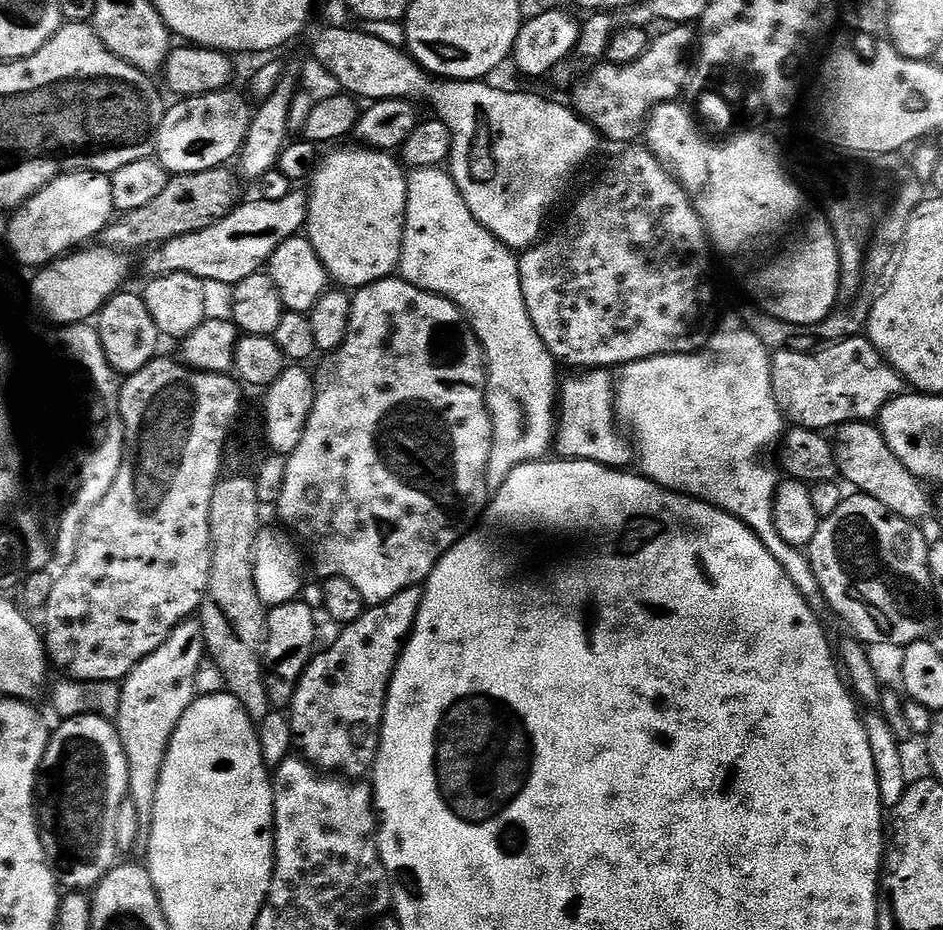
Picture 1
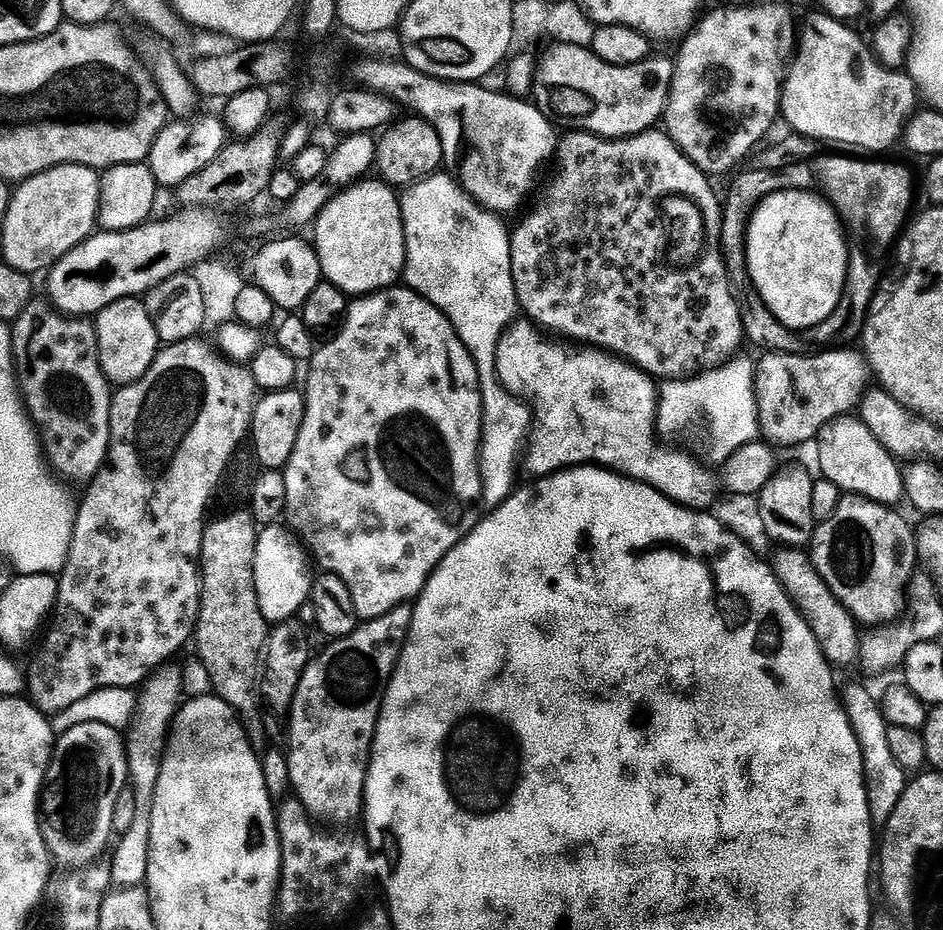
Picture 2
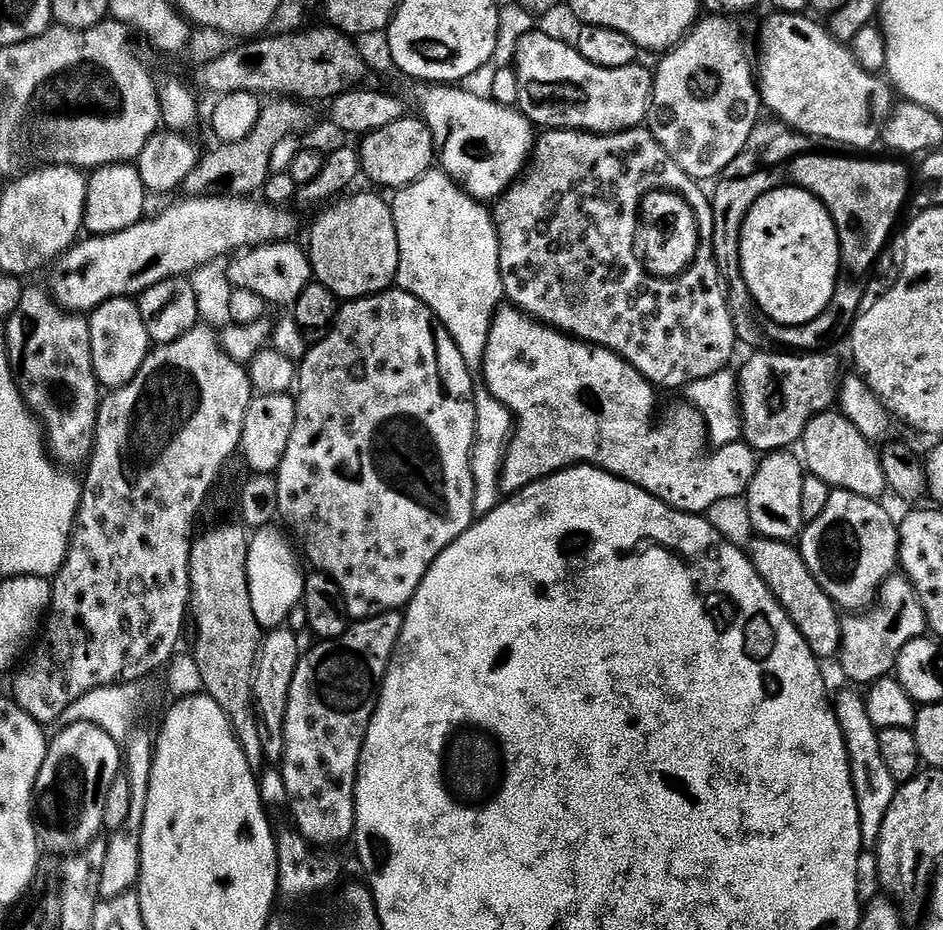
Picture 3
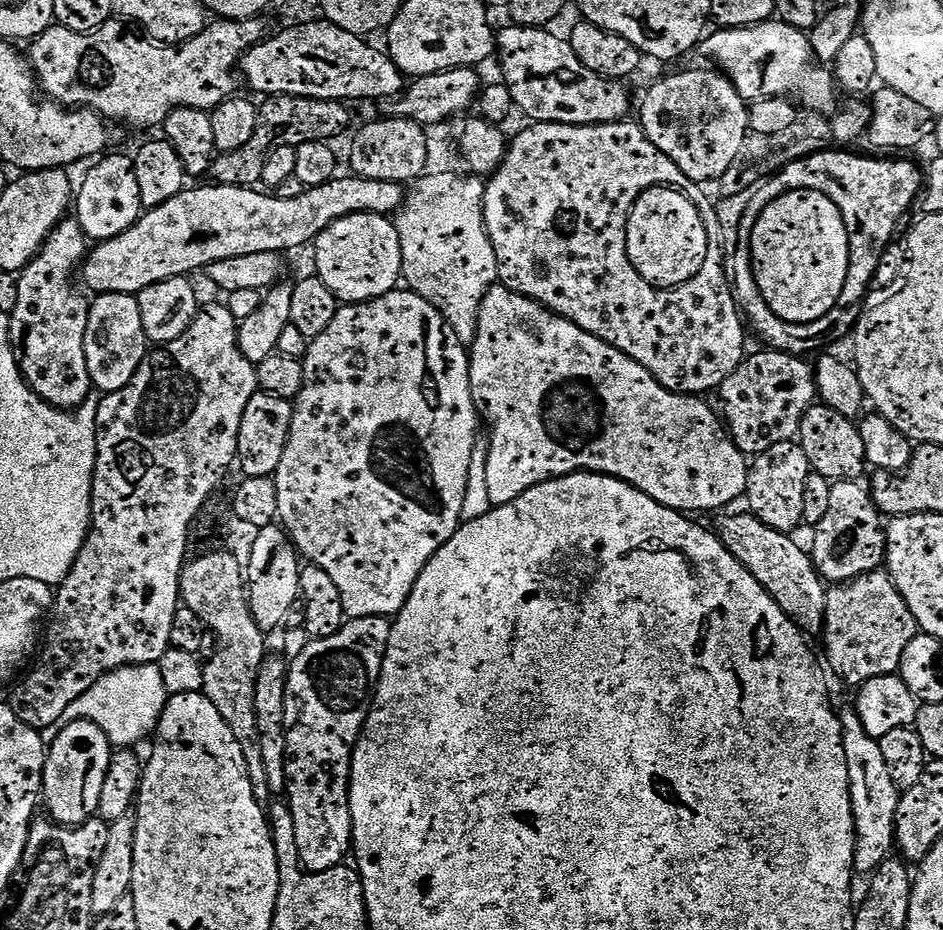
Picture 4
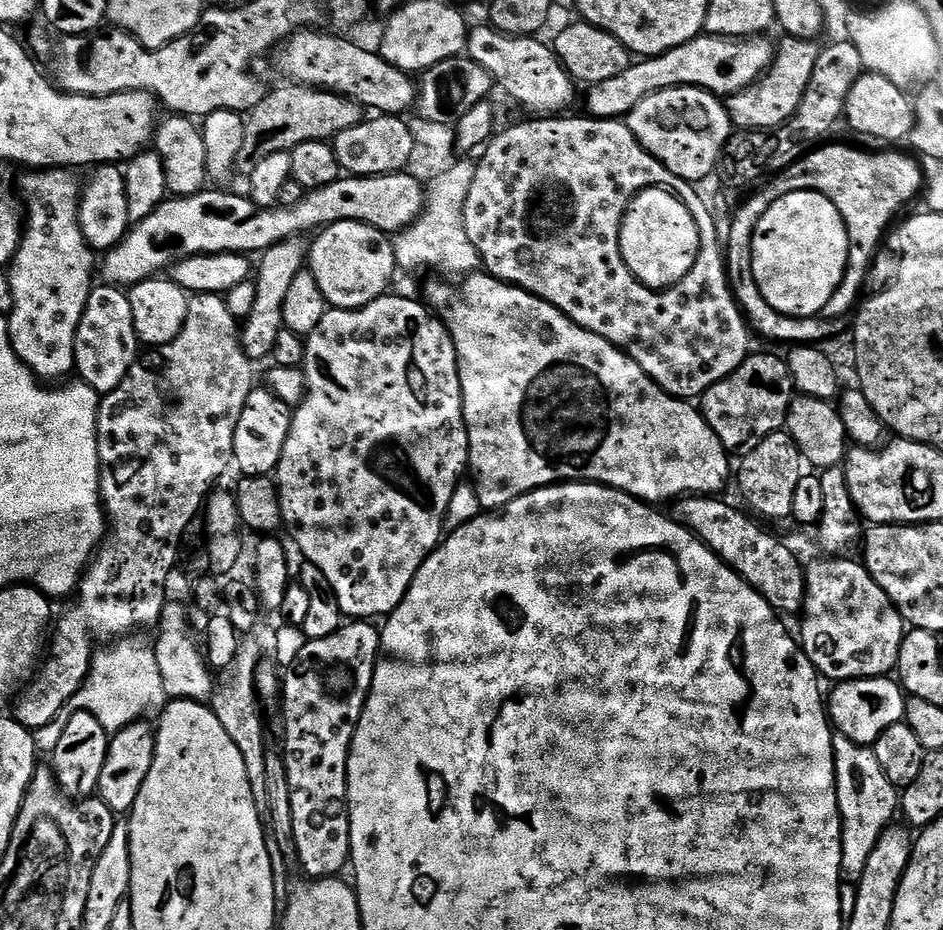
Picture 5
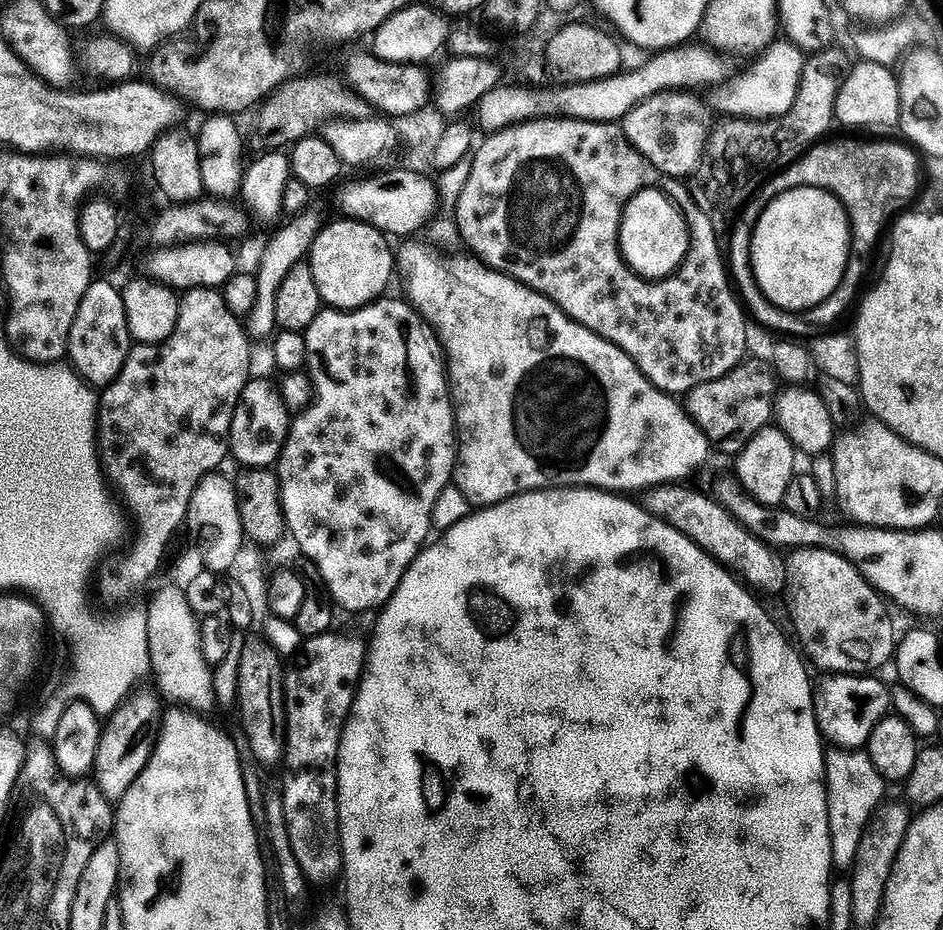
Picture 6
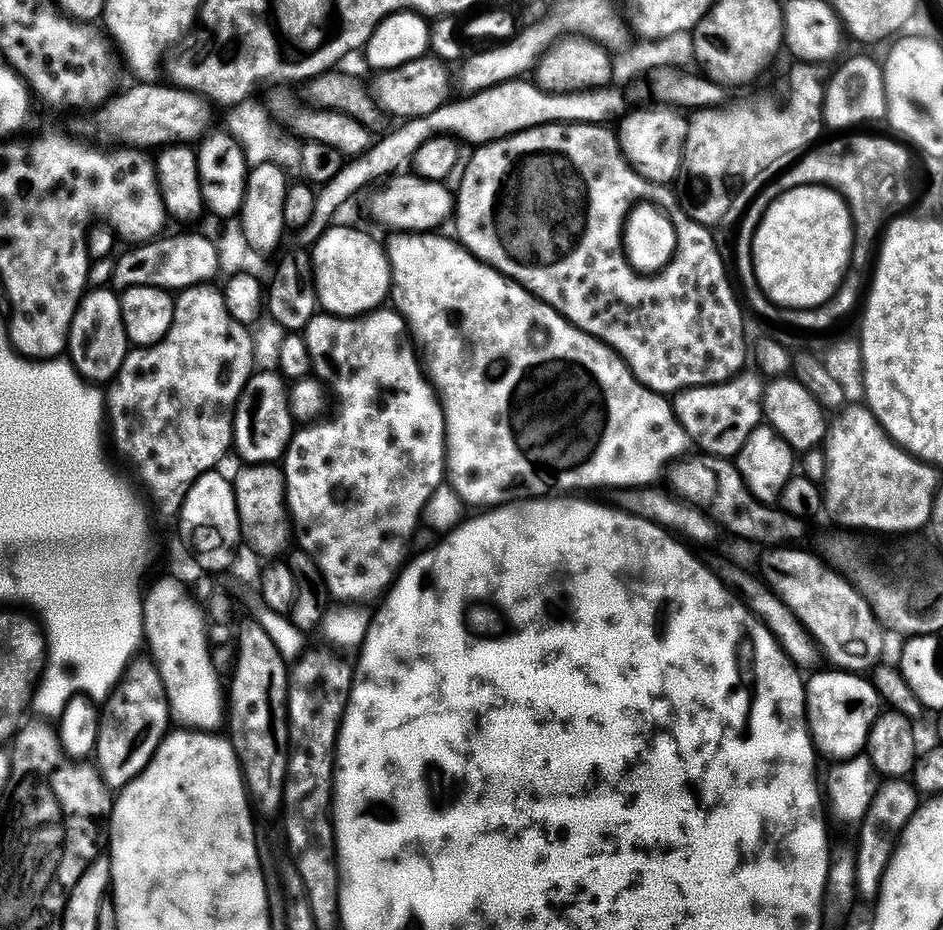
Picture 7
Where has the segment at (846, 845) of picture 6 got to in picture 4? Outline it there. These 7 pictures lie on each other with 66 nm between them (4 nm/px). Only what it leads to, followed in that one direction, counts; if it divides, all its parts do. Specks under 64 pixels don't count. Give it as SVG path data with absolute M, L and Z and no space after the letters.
M848 708L839 713L840 725L843 728L843 744L847 754L847 778L848 789L850 790L852 817L855 822L855 846L853 865L856 865L866 871L866 874L874 872L877 866L889 859L891 851L895 845L895 826L897 808L900 805L901 793L896 788L896 785L889 775L888 767L882 755L882 750L879 746L879 741L872 740L862 726L861 718L857 715L855 709Z

